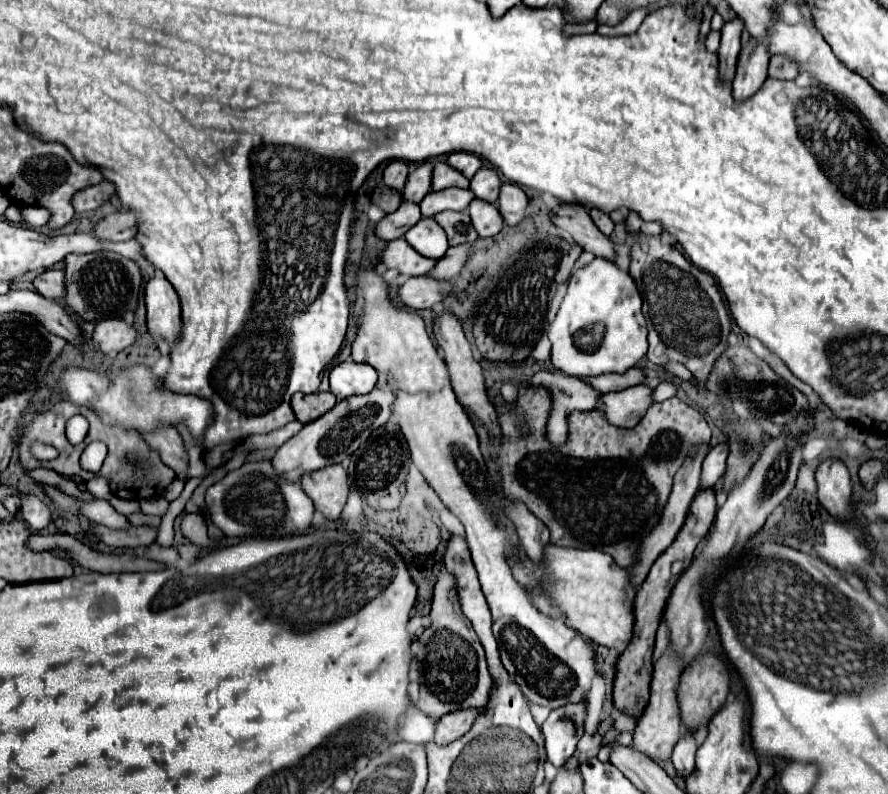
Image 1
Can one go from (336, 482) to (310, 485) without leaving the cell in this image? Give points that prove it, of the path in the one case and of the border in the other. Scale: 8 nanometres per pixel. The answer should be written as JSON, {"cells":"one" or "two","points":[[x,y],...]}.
{"cells":"one","points":[[335,483]]}

